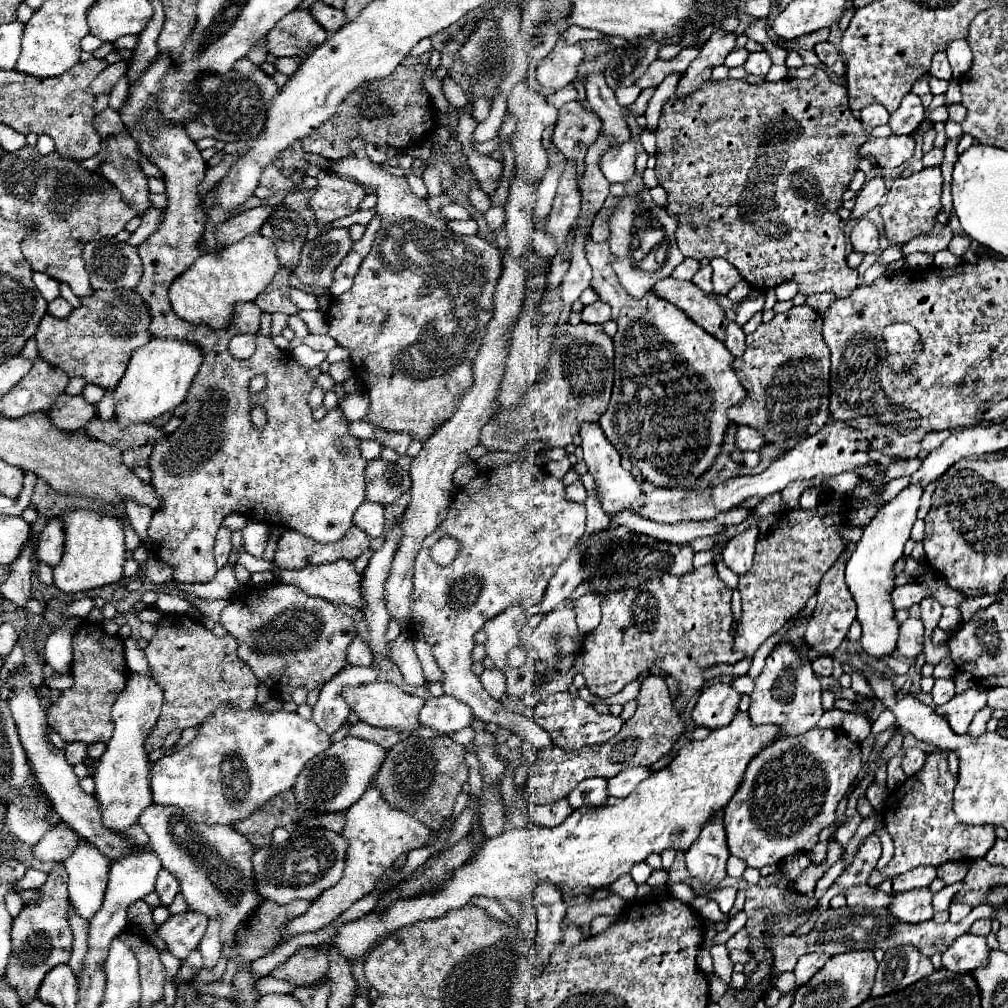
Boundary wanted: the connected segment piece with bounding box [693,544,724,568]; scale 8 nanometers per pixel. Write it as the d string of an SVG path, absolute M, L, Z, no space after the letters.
M718 544L710 550L701 551L701 552L696 553L693 558L694 568L704 566L705 564L713 563L713 558L715 554L721 551L723 547L724 546L722 544Z

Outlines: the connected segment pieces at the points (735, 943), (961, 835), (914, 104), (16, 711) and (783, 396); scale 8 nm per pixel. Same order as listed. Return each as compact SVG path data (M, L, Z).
M741 928L735 936L731 936L731 938L727 940L727 948L729 948L729 950L733 950L733 948L737 948L737 950L749 950L749 948L751 948L751 942L749 942L747 930Z
M929 754L923 768L907 778L907 786L889 794L883 808L883 822L895 842L891 862L881 876L893 878L915 866L941 866L947 860L975 860L995 844L993 826L967 826L953 816L953 788L957 778L947 770L945 754Z
M909 92L903 100L901 106L897 108L897 112L891 116L889 126L893 130L893 134L901 136L901 134L911 134L925 118L925 108L921 106L921 100L917 94Z
M27 666L13 670L9 674L9 686L11 686L11 696L9 696L9 708L13 712L13 720L17 724L19 736L21 736L21 744L27 752L27 758L31 762L31 768L35 772L35 778L39 780L41 788L45 790L45 794L49 796L53 810L57 812L57 816L69 824L81 838L85 838L87 842L95 844L97 850L107 856L109 860L117 860L117 856L123 856L125 852L135 852L141 850L139 846L125 842L121 836L117 836L115 832L105 832L105 828L101 828L101 816L99 816L99 808L97 808L97 800L93 800L93 794L85 794L79 786L79 780L73 772L73 766L65 760L65 752L57 750L51 742L49 742L49 726L47 726L47 716L45 716L45 708L41 704L41 698L37 696L37 692L31 688L31 680L29 680L29 670Z
M793 306L769 324L761 324L747 336L747 348L733 360L733 370L747 396L729 408L729 420L761 432L767 448L785 454L827 424L829 348L821 336L821 316L811 306Z

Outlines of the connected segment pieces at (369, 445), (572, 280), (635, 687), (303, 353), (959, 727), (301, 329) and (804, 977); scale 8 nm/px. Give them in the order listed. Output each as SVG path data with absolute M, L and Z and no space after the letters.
M359 440L359 450L361 450L361 456L365 460L373 460L373 458L379 458L379 452L381 452L381 444L375 442L375 440Z
M581 230L575 236L573 250L571 250L571 260L569 260L569 270L563 278L563 284L559 288L563 304L573 304L579 294L591 286L591 268L585 258L585 244L587 244L587 234Z
M637 678L628 685L626 685L621 692L616 695L606 698L605 700L600 699L600 702L607 705L611 704L625 704L626 702L635 699L638 696L640 690L640 679Z
M301 344L299 348L293 350L293 358L299 364L305 364L305 368L311 368L311 366L317 366L321 360L325 360L325 354L323 352L315 352L315 350L307 348L305 344Z
M969 688L961 694L955 694L947 704L937 706L935 710L949 720L949 726L957 734L965 734L973 716L987 704L987 690L985 688Z
M295 314L295 316L289 316L289 320L287 320L287 326L295 332L295 340L303 340L307 334L309 334L309 330L307 330L307 324Z
M805 954L805 956L801 956L801 960L797 962L797 966L793 970L797 986L803 986L809 978L813 978L813 974L817 970L821 970L827 960L829 960L829 956L825 956L825 954Z

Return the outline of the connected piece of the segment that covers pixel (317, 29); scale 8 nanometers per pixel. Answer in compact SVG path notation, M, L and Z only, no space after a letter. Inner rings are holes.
M293 10L269 34L267 50L273 56L297 56L307 46L319 46L327 32L311 18L309 10Z

